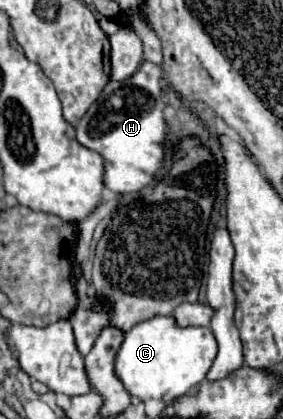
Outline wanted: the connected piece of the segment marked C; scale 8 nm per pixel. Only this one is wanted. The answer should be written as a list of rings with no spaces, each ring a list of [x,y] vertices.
[[[156,316],[136,324],[124,334],[124,342],[116,354],[116,376],[130,396],[140,400],[156,398],[172,402],[206,378],[214,358],[216,340],[210,328],[176,328],[176,320],[172,320],[172,316]]]

